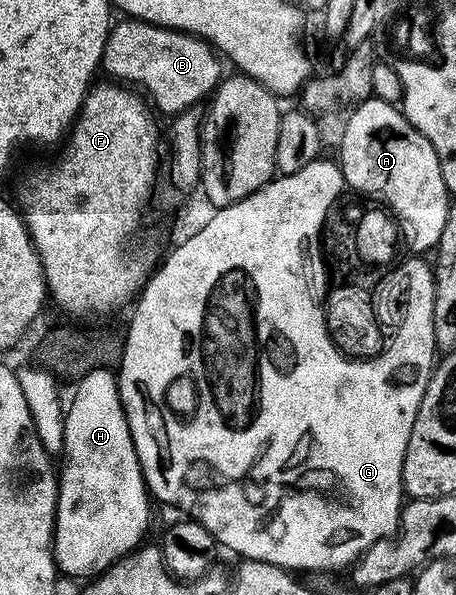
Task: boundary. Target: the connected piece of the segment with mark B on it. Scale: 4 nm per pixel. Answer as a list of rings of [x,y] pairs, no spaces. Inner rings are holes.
[[[124,17],[121,20],[108,32],[103,70],[114,70],[116,63],[129,63],[136,67],[136,79],[148,90],[147,98],[157,112],[165,111],[168,117],[175,117],[181,111],[197,106],[201,102],[199,99],[207,100],[216,90],[222,79],[221,60],[207,39],[183,31],[169,31],[166,27],[155,27],[153,23],[144,23],[141,19]]]

